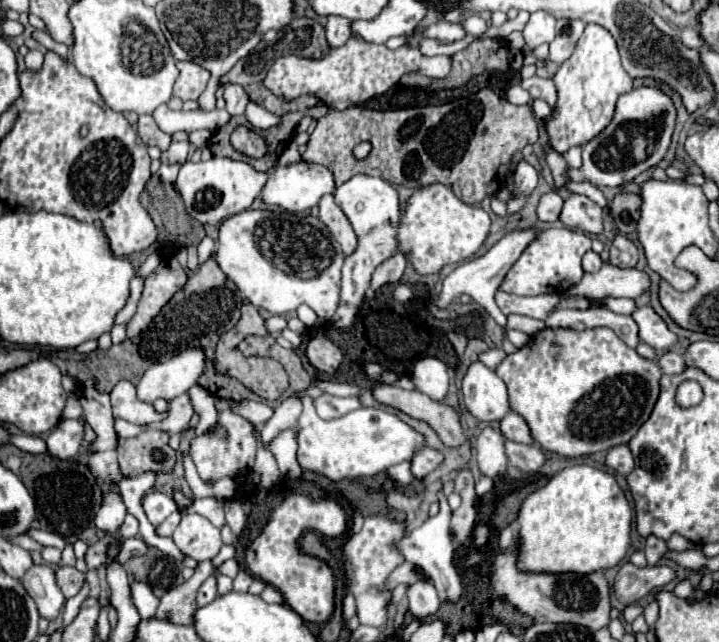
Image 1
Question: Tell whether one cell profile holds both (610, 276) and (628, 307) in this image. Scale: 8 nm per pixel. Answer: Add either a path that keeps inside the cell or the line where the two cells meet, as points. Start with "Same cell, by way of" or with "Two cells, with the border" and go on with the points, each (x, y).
Two cells, with the border (598, 300), (608, 297), (635, 299)

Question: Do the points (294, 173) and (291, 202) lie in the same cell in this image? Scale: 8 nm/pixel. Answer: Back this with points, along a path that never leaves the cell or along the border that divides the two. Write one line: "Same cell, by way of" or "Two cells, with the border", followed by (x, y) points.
Same cell, by way of (294, 188)

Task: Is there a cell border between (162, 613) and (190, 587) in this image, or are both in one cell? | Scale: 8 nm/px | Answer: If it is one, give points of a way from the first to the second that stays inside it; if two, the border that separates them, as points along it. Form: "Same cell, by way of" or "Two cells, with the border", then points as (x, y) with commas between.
Same cell, by way of (173, 602)

